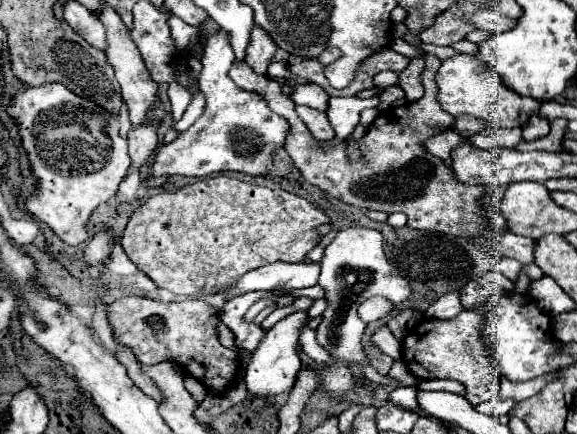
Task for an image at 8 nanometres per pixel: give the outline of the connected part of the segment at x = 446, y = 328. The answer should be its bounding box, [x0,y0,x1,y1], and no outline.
[402,310,498,406]

